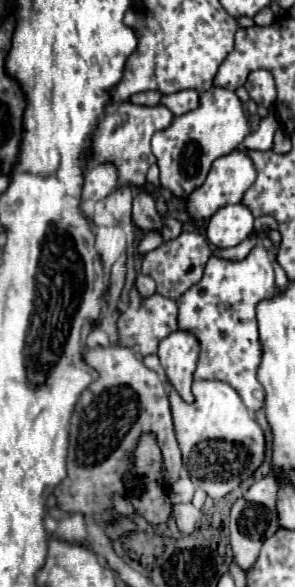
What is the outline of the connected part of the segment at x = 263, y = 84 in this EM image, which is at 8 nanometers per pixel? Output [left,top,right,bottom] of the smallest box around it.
[245,70,275,108]

